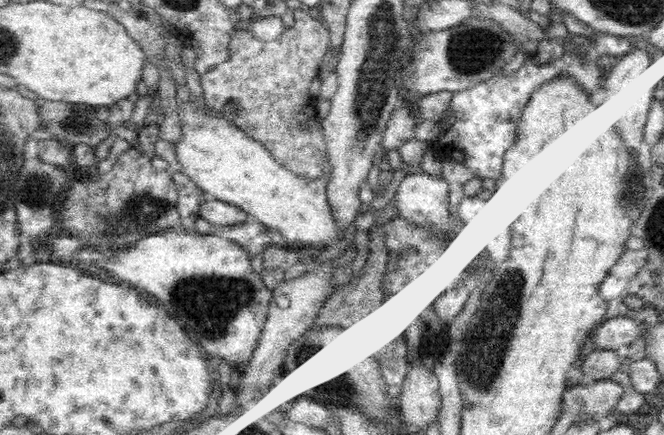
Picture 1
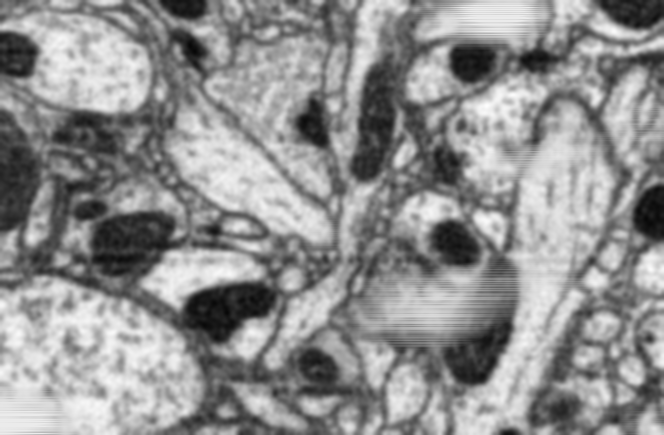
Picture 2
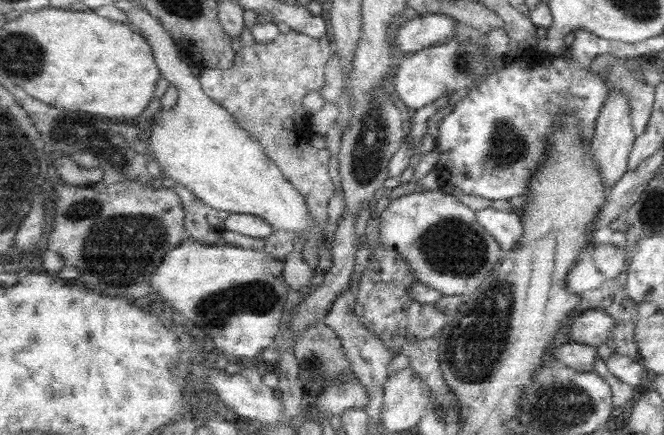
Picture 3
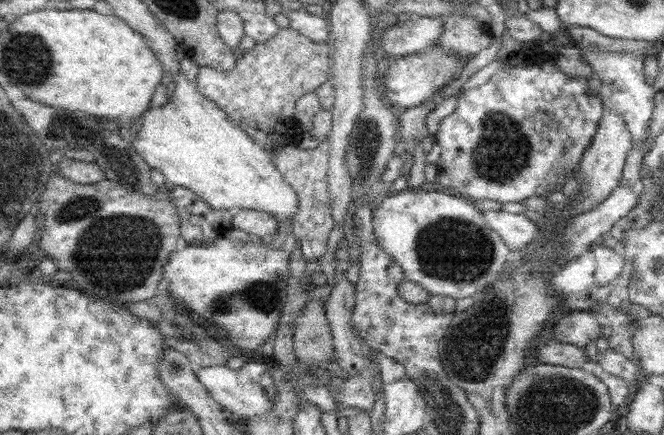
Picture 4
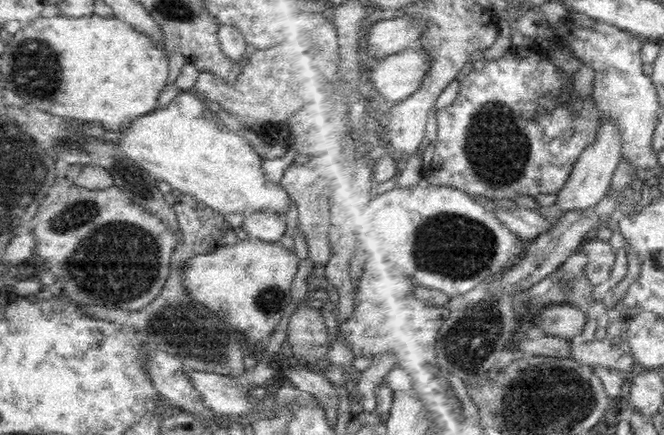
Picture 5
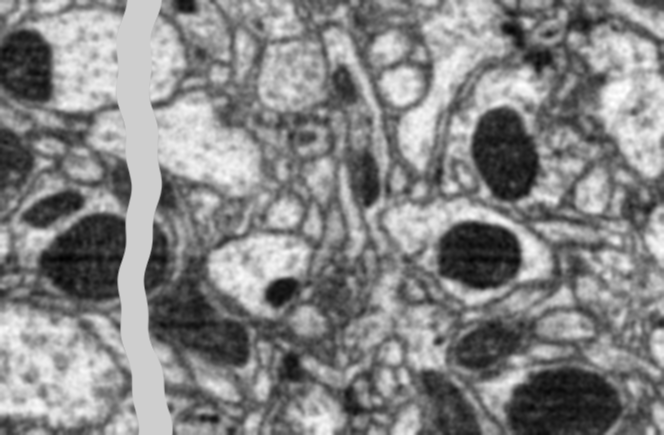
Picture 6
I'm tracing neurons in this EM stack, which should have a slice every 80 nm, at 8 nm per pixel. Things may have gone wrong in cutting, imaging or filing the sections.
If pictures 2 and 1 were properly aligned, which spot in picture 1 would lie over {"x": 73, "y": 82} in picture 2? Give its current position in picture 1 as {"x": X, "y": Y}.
{"x": 65, "y": 73}

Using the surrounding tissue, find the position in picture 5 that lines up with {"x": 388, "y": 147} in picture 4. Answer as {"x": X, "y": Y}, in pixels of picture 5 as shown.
{"x": 386, "y": 140}

